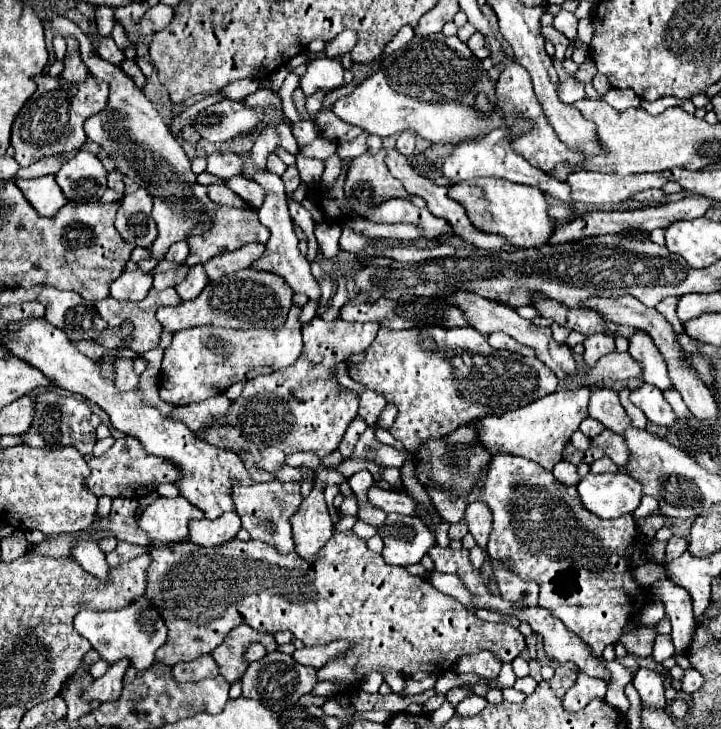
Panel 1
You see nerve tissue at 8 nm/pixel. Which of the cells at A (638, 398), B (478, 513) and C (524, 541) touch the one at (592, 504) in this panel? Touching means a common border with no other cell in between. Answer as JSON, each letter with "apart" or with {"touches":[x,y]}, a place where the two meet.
{"A":"apart","B":"apart","C":{"touches":[595,513]}}

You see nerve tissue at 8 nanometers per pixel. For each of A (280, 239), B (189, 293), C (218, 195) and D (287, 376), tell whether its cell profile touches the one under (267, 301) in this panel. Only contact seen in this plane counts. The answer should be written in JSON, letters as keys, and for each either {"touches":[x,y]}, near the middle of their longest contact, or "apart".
{"A":{"touches":[278,275]},"B":{"touches":[197,295]},"C":"apart","D":"apart"}

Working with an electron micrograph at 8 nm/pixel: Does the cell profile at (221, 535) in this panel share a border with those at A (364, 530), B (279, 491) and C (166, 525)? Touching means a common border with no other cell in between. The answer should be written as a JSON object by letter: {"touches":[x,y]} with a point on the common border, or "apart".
{"A":"apart","B":{"touches":[240,518]},"C":{"touches":[188,526]}}

